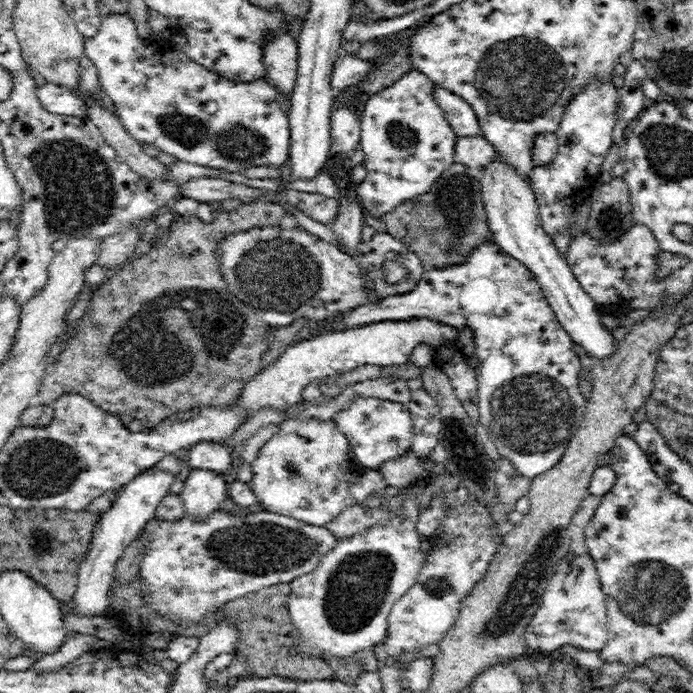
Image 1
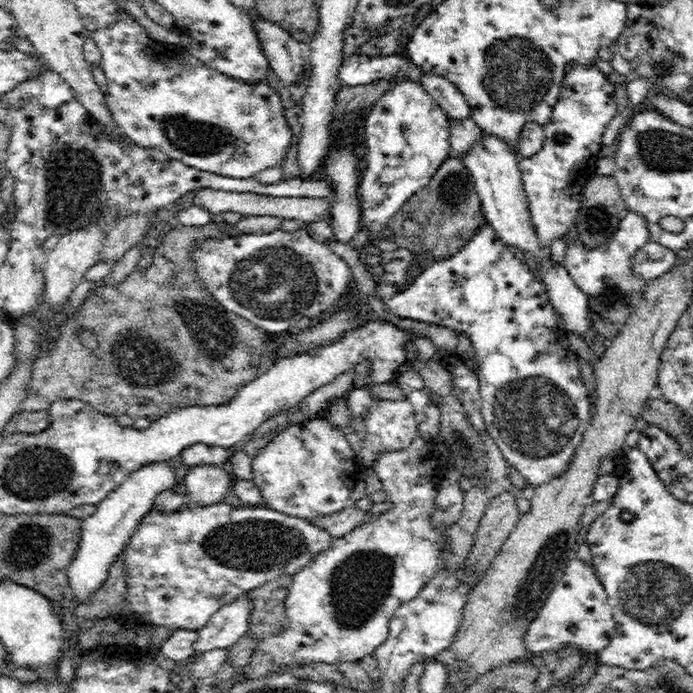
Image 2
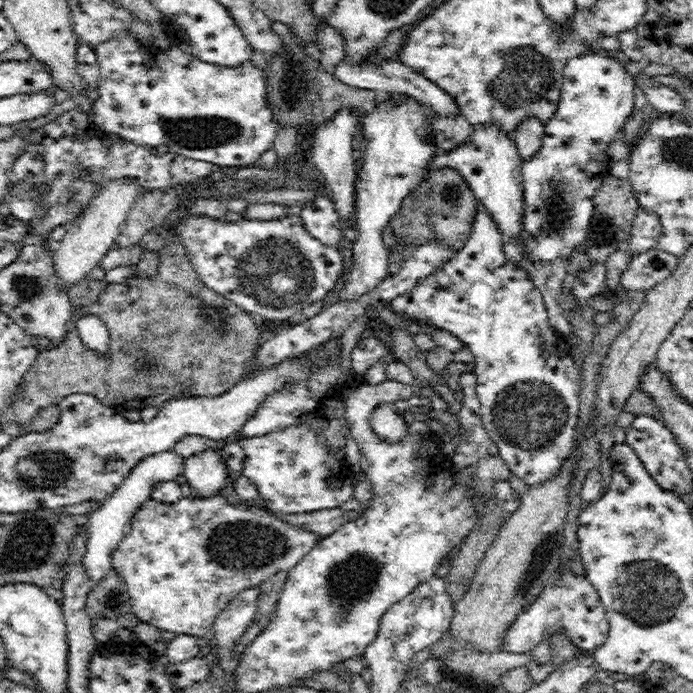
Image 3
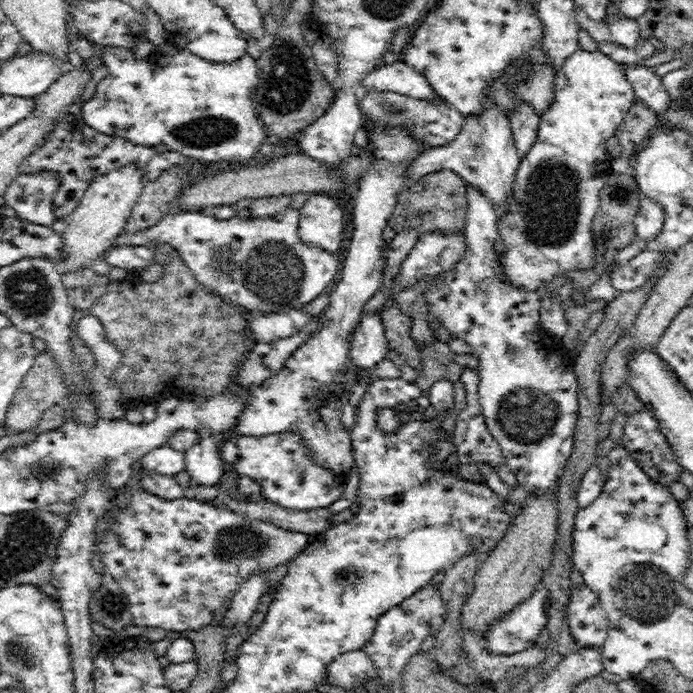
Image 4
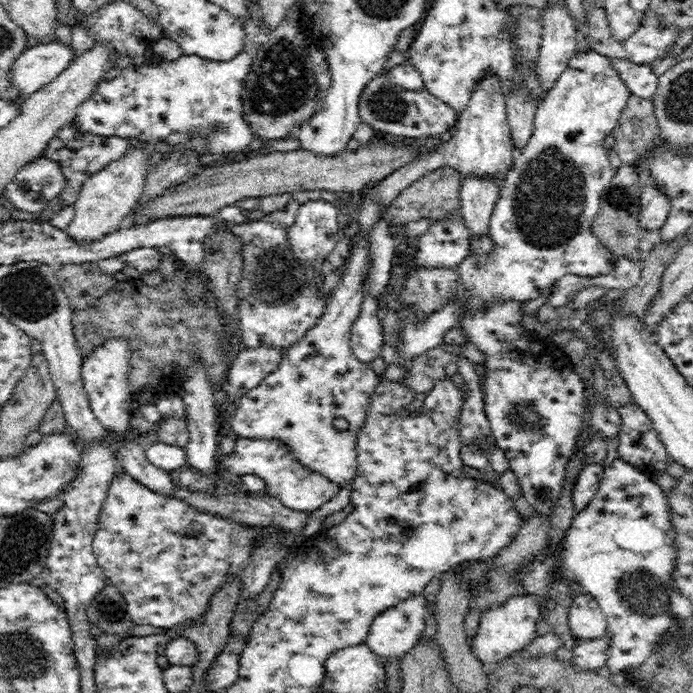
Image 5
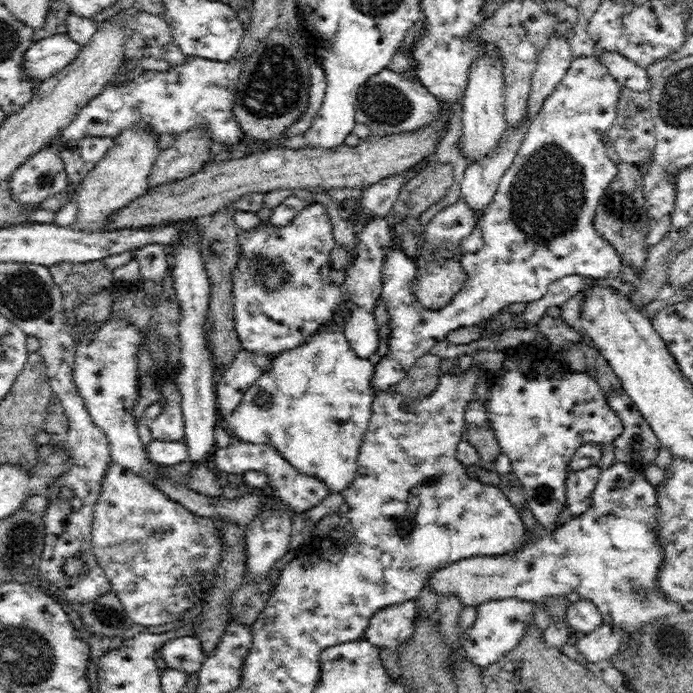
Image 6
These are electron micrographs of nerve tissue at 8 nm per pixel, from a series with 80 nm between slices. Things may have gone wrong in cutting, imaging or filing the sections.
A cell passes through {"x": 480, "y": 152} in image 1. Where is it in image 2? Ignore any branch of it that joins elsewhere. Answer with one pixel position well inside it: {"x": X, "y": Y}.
{"x": 464, "y": 136}

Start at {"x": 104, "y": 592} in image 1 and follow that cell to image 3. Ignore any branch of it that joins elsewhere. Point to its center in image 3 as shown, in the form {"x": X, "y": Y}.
{"x": 105, "y": 528}

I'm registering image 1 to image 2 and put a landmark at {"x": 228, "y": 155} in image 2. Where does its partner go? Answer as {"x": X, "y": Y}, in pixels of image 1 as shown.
{"x": 225, "y": 146}

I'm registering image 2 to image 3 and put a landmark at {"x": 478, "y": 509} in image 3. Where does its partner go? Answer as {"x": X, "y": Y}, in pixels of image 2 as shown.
{"x": 484, "y": 513}

